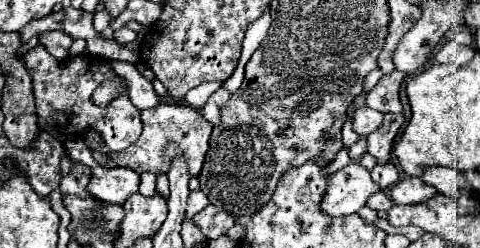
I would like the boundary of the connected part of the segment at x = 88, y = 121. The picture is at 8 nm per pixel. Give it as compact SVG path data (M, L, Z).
M38 44L24 56L24 66L26 66L28 74L32 76L36 114L38 114L40 128L56 126L66 138L78 136L78 132L84 134L86 128L94 128L102 136L106 146L116 152L126 150L142 134L140 110L130 102L128 94L122 94L106 108L100 108L90 100L90 94L106 78L114 78L114 72L106 60L86 54L86 56L74 56L64 62L58 62Z

